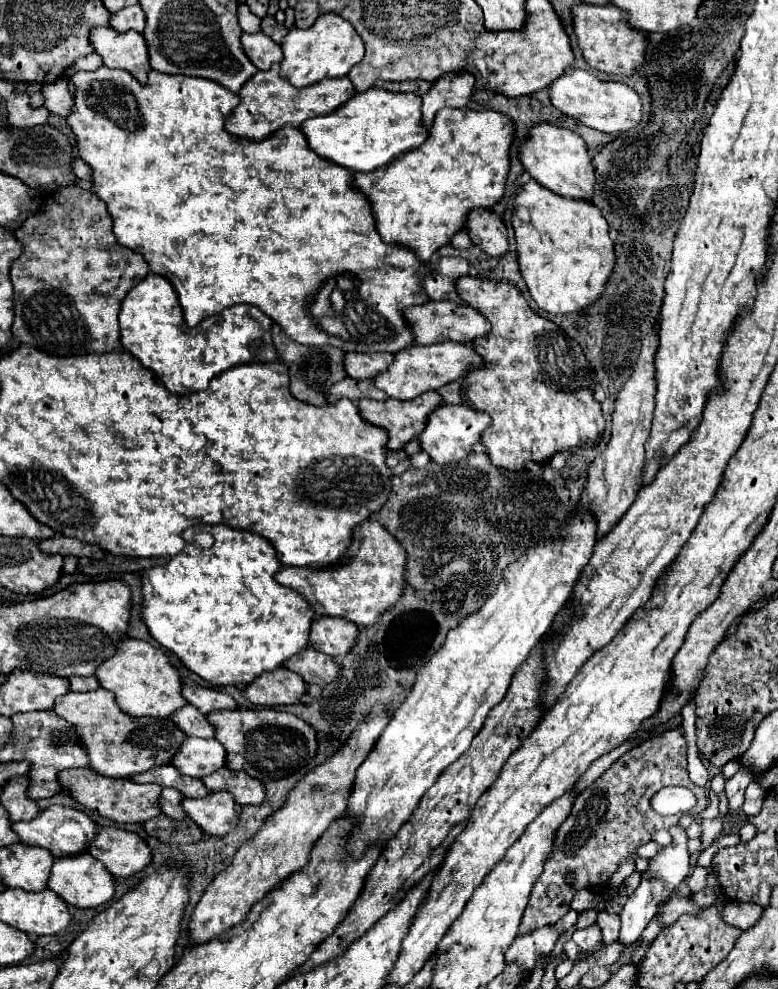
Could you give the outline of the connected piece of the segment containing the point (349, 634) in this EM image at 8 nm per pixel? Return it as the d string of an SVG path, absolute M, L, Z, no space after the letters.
M318 617L310 629L310 645L330 657L344 657L358 637L358 625L338 617Z

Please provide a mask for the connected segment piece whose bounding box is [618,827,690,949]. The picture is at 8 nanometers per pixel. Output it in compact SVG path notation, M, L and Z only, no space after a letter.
M672 827L670 829L670 835L672 835L672 843L664 847L662 853L658 853L656 857L650 859L650 867L648 871L642 875L642 883L638 885L638 889L628 897L626 905L622 907L622 913L620 913L620 919L622 919L622 929L620 929L620 937L618 937L618 943L624 945L624 949L628 947L634 947L642 935L642 931L646 929L648 921L654 917L656 913L656 907L660 901L668 899L670 893L680 885L680 881L690 873L688 865L690 865L690 857L688 857L688 835L684 829L680 827Z

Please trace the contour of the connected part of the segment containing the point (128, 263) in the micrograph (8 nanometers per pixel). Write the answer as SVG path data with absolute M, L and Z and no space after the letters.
M64 187L46 197L44 211L40 215L28 217L22 227L14 231L14 235L24 243L24 253L10 267L16 313L12 325L14 337L20 343L58 357L120 351L120 303L128 291L148 275L150 267L140 253L118 245L106 203L96 197L96 193L84 191L80 187Z

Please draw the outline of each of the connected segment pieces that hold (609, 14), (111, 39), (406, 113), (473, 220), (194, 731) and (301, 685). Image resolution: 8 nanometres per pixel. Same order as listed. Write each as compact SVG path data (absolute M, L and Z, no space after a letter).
M576 5L574 7L574 33L578 37L578 45L586 63L602 73L608 75L632 75L644 65L648 37L646 33L634 29L628 23L628 13L614 7L598 7L598 5Z
M94 27L90 41L98 55L102 55L106 67L124 69L132 73L140 85L146 83L150 69L148 49L142 33L126 31L118 33L110 27Z
M372 87L364 93L356 93L348 103L340 105L330 115L320 115L320 117L304 121L300 125L300 129L306 135L306 141L308 141L310 149L316 151L320 157L326 157L328 161L334 161L336 165L348 167L350 171L368 173L368 171L380 169L382 165L388 165L398 155L402 155L410 149L418 149L418 145L422 145L426 141L428 129L422 123L420 107L422 107L422 99L416 93L392 93L392 91Z
M490 209L470 211L466 231L474 245L478 245L488 257L502 257L508 251L508 229L502 217Z
M184 705L182 709L178 709L172 715L172 721L190 737L204 737L210 739L214 737L216 729L214 725L210 725L208 717L204 713L198 713L198 709L194 709L194 705Z
M276 669L274 673L262 673L258 681L246 687L244 695L258 707L284 707L298 705L306 695L306 681L288 669Z

